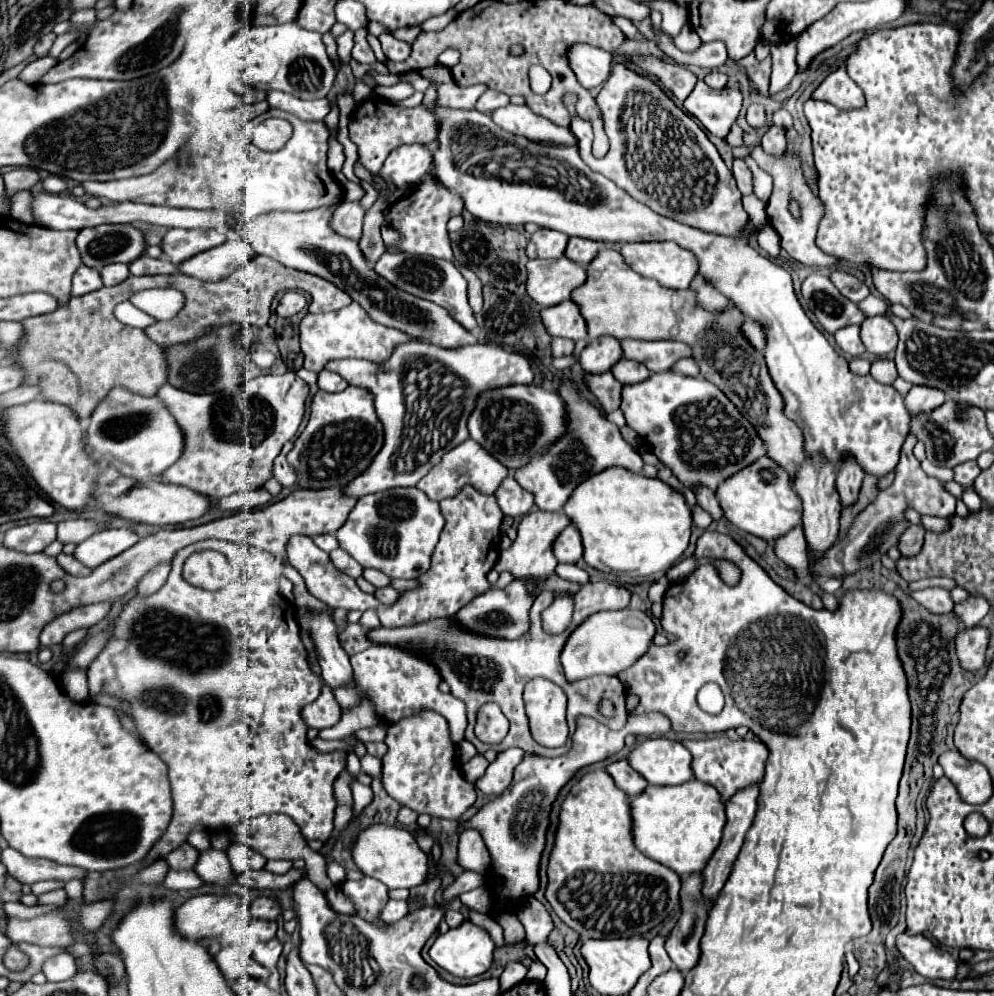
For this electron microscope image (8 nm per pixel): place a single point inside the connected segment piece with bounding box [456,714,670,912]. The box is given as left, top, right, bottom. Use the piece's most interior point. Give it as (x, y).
(513, 827)

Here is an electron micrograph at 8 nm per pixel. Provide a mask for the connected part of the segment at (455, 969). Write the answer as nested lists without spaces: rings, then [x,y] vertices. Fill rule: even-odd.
[[[470,920],[462,922],[458,928],[450,928],[446,934],[440,934],[434,946],[430,948],[432,960],[458,978],[474,978],[478,974],[484,974],[492,964],[492,954],[494,954],[494,940],[490,938],[488,930],[472,924]]]

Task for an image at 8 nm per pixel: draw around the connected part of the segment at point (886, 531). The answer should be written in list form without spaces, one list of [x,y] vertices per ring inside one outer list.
[[[908,434],[902,454],[900,454],[900,464],[896,466],[896,480],[888,490],[882,490],[852,522],[852,526],[846,532],[846,538],[834,542],[832,548],[824,552],[820,558],[810,558],[808,556],[808,570],[814,580],[818,578],[844,578],[846,574],[856,574],[862,570],[868,570],[874,566],[874,562],[880,562],[882,556],[898,544],[900,536],[908,528],[906,520],[906,510],[912,508],[920,514],[930,514],[930,516],[952,516],[956,510],[956,496],[952,496],[944,484],[938,478],[928,476],[918,460],[912,460],[912,448],[918,442],[914,434]]]

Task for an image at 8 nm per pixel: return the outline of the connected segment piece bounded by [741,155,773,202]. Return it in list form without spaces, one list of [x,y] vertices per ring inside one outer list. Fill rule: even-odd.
[[[750,155],[741,158],[753,173],[754,194],[762,201],[767,202],[773,189],[773,179],[764,172]]]

